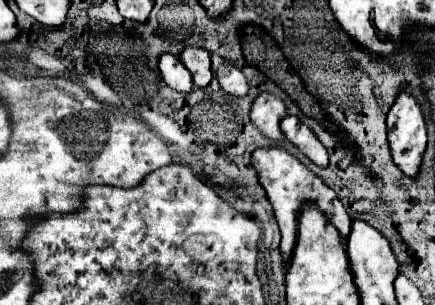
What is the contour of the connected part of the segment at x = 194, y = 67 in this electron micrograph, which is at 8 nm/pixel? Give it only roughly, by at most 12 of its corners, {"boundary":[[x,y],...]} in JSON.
{"boundary":[[188,47],[180,61],[196,87],[210,85],[210,53]]}

